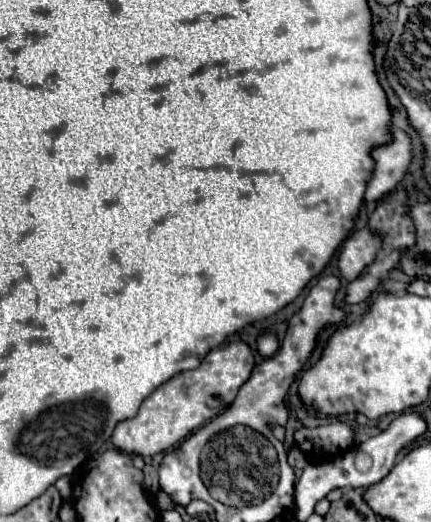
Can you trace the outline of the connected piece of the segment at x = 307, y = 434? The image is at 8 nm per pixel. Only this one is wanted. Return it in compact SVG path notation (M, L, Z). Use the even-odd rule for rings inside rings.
M346 424L302 428L294 434L294 438L296 438L296 446L302 446L308 440L326 456L336 456L340 450L348 450L352 446L352 430Z

